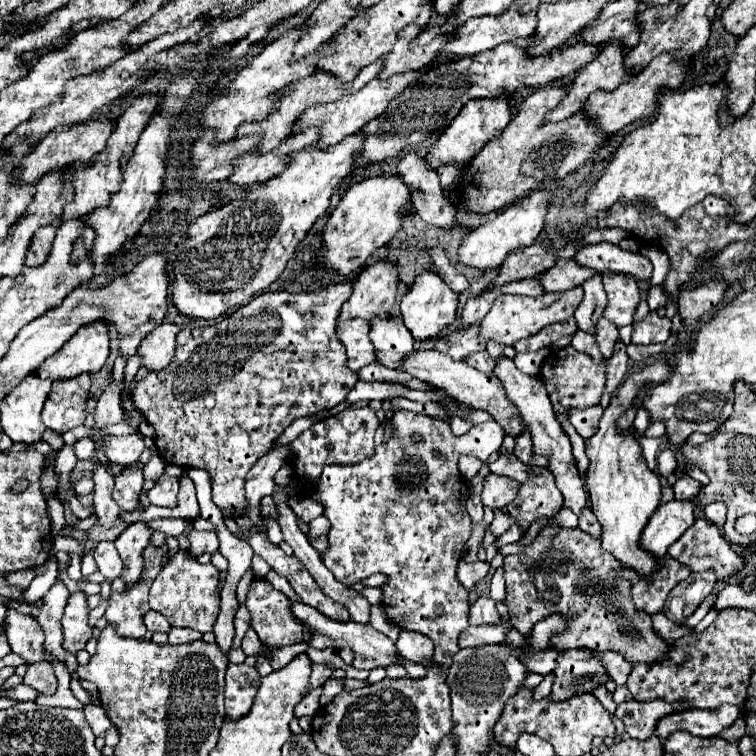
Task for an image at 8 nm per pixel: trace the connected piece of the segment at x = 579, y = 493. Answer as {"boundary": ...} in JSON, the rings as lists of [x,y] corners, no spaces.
{"boundary":[[[507,356],[497,358],[493,374],[497,374],[497,380],[501,380],[501,386],[505,388],[505,394],[509,396],[509,400],[513,400],[513,404],[517,404],[521,418],[525,420],[525,424],[531,430],[531,438],[533,438],[533,452],[537,452],[539,456],[549,460],[549,470],[555,476],[557,488],[561,490],[565,502],[563,506],[573,510],[577,516],[581,516],[585,504],[587,504],[587,490],[585,490],[585,480],[577,470],[573,452],[571,452],[571,442],[569,436],[565,434],[565,430],[561,428],[561,424],[555,420],[553,416],[553,406],[549,404],[549,396],[545,392],[545,384],[541,384],[539,376],[531,376],[531,374],[523,374],[515,368],[513,360]]]}

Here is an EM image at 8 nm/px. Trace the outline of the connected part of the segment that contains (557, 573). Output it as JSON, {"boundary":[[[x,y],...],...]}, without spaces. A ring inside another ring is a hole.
{"boundary":[[[547,526],[539,532],[539,536],[517,556],[507,556],[503,562],[505,568],[505,584],[507,584],[507,606],[513,626],[527,634],[537,620],[543,620],[551,612],[561,612],[569,618],[567,630],[563,634],[555,634],[551,646],[559,650],[567,648],[591,648],[591,650],[615,650],[621,652],[629,664],[635,662],[657,662],[667,652],[669,644],[661,640],[651,628],[651,616],[637,610],[631,602],[631,582],[619,580],[611,576],[611,572],[619,570],[619,562],[601,548],[601,540],[591,538],[579,528],[563,528],[563,526]]]}

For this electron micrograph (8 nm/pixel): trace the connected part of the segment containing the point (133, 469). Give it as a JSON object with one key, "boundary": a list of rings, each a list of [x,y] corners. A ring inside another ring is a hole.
{"boundary":[[[141,462],[129,464],[115,476],[113,498],[121,510],[131,512],[131,510],[139,508],[137,496],[143,488],[143,468],[145,468],[145,464],[141,464]]]}

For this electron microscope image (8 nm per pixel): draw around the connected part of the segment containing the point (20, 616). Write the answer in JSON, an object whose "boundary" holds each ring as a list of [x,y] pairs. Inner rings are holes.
{"boundary":[[[9,608],[5,614],[5,634],[15,654],[23,656],[29,664],[41,660],[45,636],[33,614]]]}

